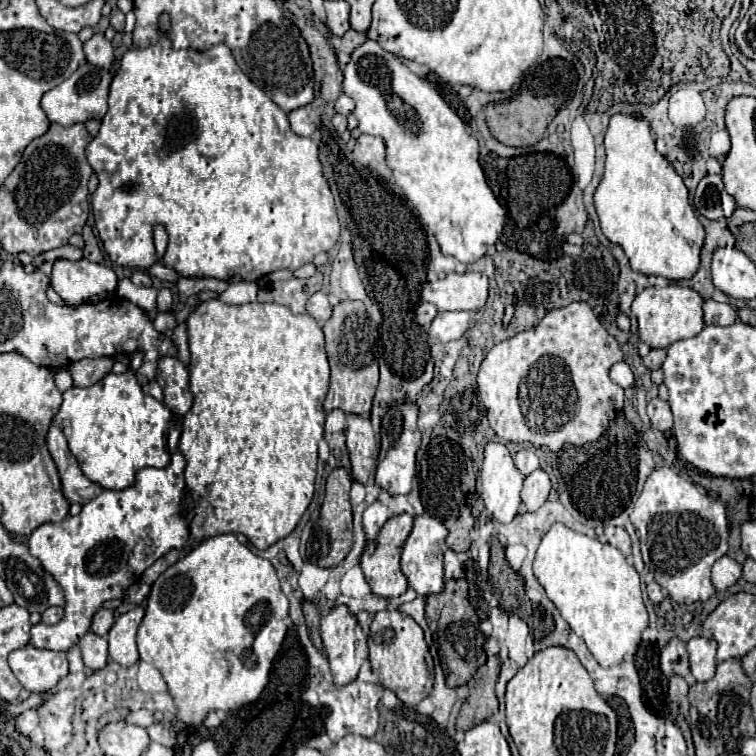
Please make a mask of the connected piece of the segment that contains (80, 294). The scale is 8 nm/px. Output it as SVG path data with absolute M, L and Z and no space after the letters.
M85 258L79 262L57 260L53 264L51 284L65 306L77 308L93 296L113 294L117 288L117 276L111 268Z

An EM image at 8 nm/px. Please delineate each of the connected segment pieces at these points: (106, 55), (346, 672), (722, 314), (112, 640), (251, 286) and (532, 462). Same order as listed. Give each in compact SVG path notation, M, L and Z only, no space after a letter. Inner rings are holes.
M95 34L91 40L83 44L85 56L93 66L99 68L109 68L113 62L113 46L103 34Z
M337 606L321 618L321 638L335 686L347 686L347 682L353 682L357 678L363 662L367 660L367 636L363 634L355 616L345 606Z
M705 300L703 314L707 324L717 324L717 326L729 326L737 318L737 312L729 304L721 304L715 300Z
M135 606L133 610L121 614L113 628L109 630L109 656L121 666L131 666L139 660L135 634L145 616L143 606Z
M237 282L229 284L229 288L219 298L227 304L247 304L257 300L257 290L259 286L255 282Z
M521 450L521 452L515 454L515 464L517 464L517 468L527 476L527 474L531 474L533 470L539 468L539 458L537 458L537 454L531 452L531 450Z

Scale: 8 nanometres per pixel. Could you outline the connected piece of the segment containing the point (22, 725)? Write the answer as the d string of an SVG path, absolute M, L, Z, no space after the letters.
M27 710L27 712L23 712L23 714L19 716L19 730L21 730L23 734L29 734L37 724L39 724L39 716L37 716L35 710Z

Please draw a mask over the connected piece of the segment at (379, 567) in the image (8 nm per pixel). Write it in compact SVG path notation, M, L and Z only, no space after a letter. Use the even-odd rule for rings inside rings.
M397 514L393 518L389 518L383 526L383 530L377 534L375 542L369 542L359 558L359 564L363 568L365 580L371 586L371 592L383 598L397 598L399 594L403 594L407 590L407 578L401 572L399 566L399 556L401 556L401 548L409 536L413 528L413 516L409 514Z

